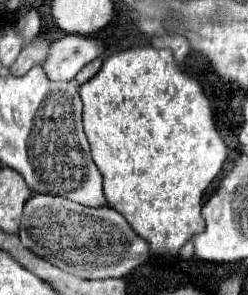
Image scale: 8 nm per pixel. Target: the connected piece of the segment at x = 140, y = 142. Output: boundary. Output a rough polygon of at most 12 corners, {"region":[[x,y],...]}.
{"region":[[151,45],[79,87],[107,203],[177,255],[227,159]]}

